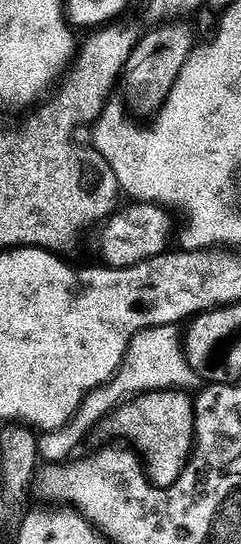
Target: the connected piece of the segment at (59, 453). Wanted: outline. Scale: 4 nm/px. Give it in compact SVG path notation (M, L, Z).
M154 329L140 331L128 343L126 356L122 365L116 370L115 377L96 390L92 390L83 399L74 417L60 430L43 432L39 437L39 455L43 462L67 462L67 459L87 437L88 433L104 417L109 416L121 403L137 395L150 391L185 390L194 381L195 372L190 369L178 371L174 365L174 357L170 350L160 349L157 339L159 332Z

